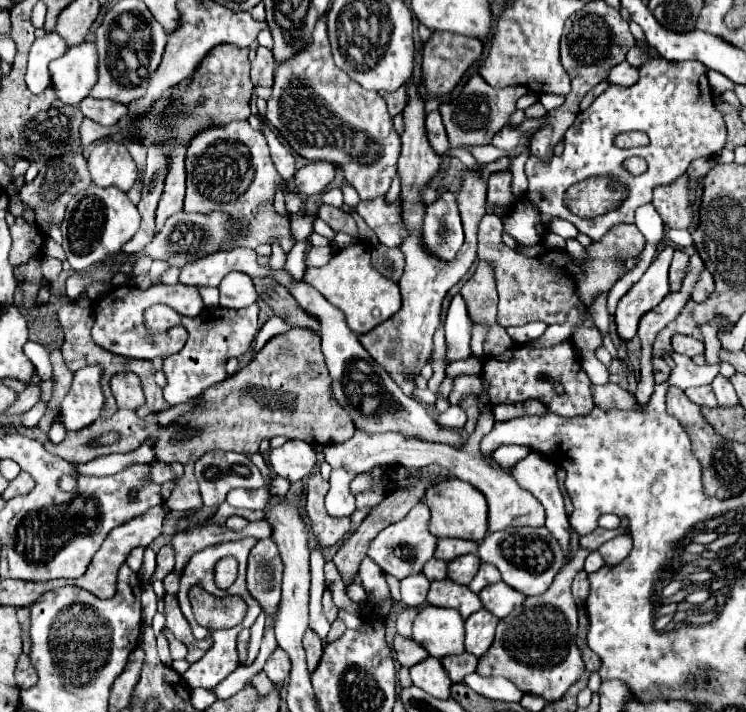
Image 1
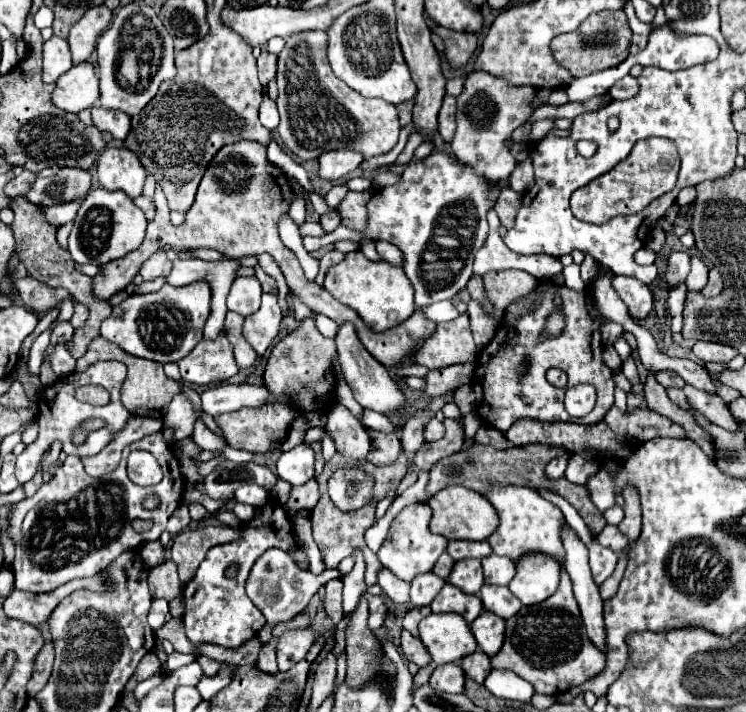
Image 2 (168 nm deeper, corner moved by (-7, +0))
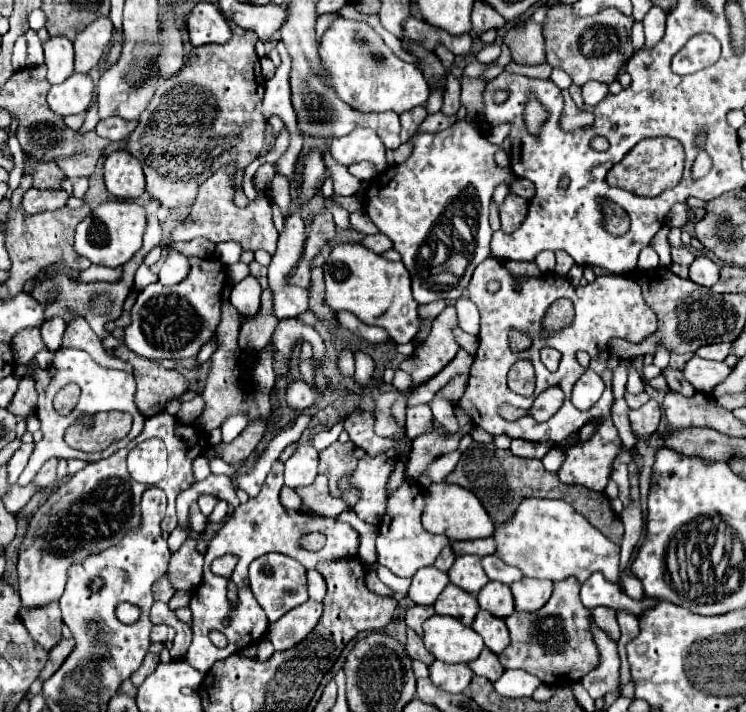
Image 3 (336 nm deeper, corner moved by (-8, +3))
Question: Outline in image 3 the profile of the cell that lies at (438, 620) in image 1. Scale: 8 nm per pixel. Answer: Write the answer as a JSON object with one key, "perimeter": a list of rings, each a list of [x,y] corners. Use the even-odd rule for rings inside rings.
{"perimeter":[[[438,614],[424,622],[424,644],[436,660],[448,664],[472,662],[484,648],[482,638],[472,628],[464,626],[456,618]]]}

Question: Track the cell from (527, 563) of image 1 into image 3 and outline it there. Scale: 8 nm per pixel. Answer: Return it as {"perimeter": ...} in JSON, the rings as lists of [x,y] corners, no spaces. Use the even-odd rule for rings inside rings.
{"perimeter":[[[522,578],[510,586],[514,596],[514,610],[516,612],[538,612],[552,594],[550,580],[536,580],[536,578]]]}

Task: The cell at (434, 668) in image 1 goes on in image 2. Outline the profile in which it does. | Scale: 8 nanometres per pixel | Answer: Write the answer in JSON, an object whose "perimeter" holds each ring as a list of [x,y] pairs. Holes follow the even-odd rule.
{"perimeter":[[[445,663],[435,667],[429,679],[429,685],[443,693],[461,693],[463,683],[465,683],[465,673],[459,667],[459,663]]]}

